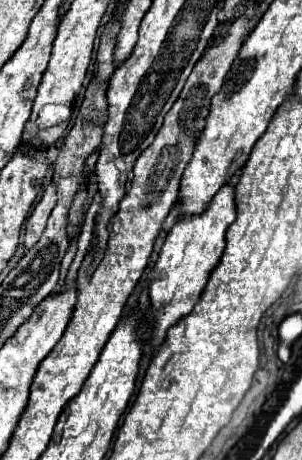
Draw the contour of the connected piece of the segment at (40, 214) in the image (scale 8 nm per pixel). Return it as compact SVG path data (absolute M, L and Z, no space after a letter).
M48 184L42 200L36 204L32 216L26 222L26 232L24 232L24 246L26 246L26 250L30 250L38 242L38 238L42 236L42 232L46 228L46 220L48 220L52 208L56 206L56 200L58 200L56 188L54 188L54 184Z

